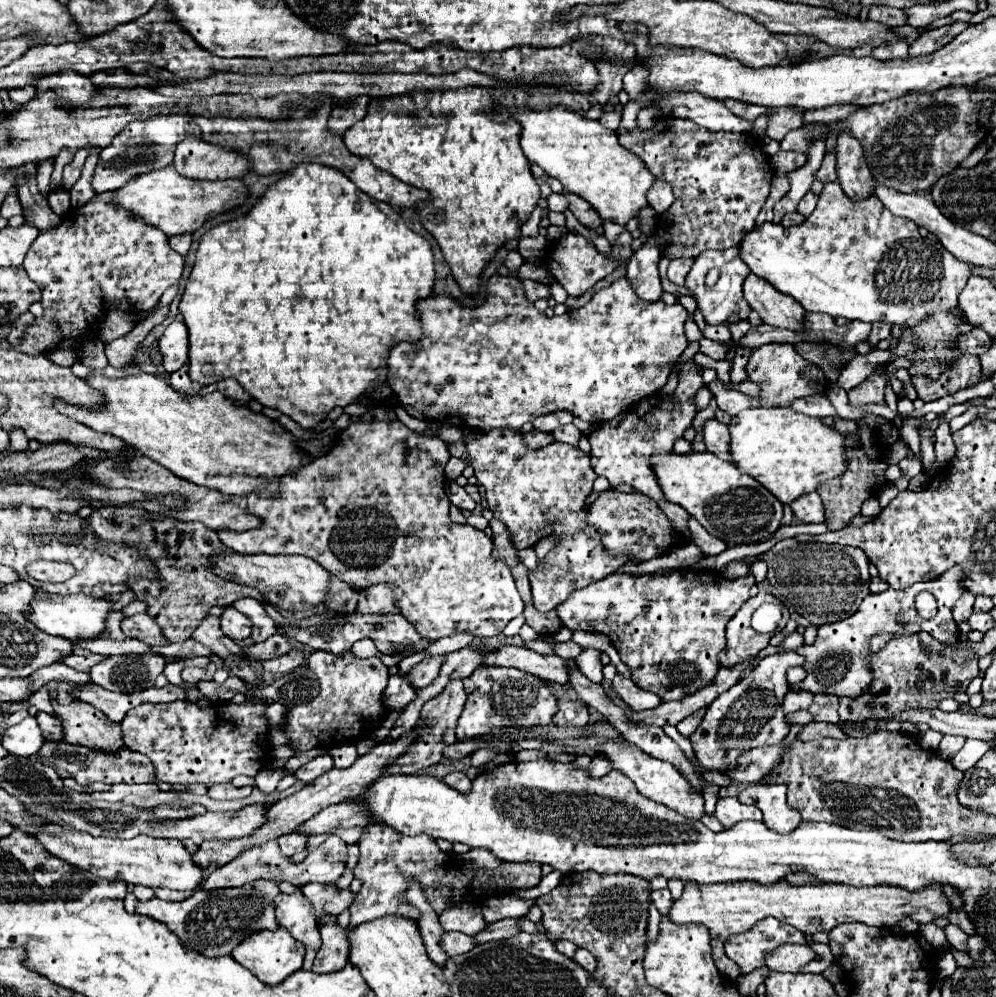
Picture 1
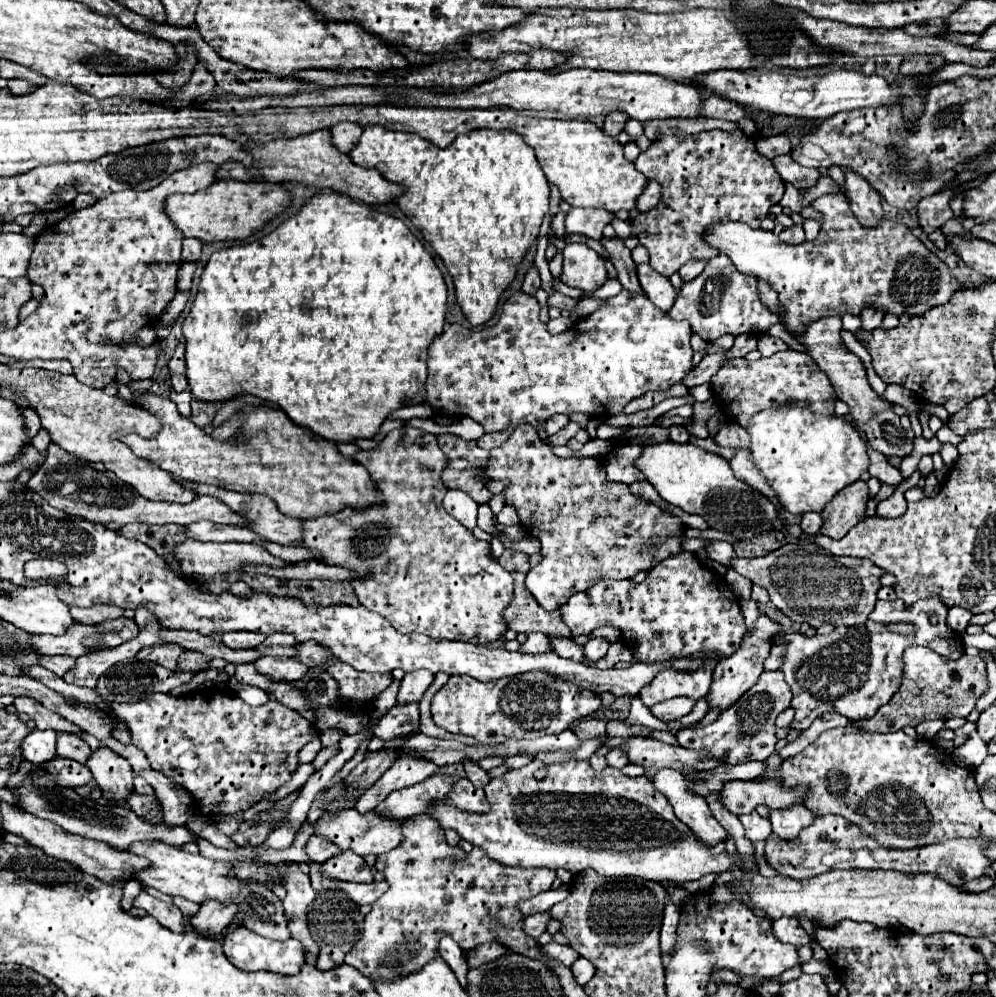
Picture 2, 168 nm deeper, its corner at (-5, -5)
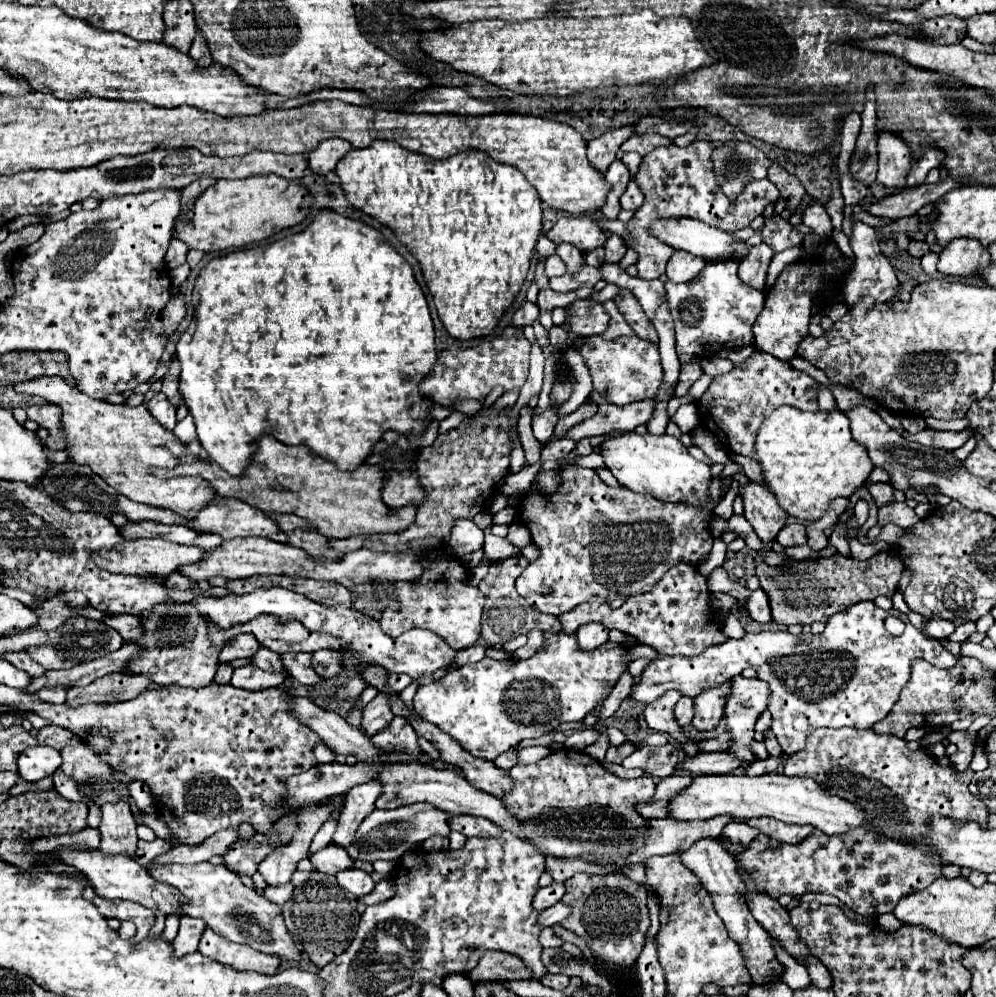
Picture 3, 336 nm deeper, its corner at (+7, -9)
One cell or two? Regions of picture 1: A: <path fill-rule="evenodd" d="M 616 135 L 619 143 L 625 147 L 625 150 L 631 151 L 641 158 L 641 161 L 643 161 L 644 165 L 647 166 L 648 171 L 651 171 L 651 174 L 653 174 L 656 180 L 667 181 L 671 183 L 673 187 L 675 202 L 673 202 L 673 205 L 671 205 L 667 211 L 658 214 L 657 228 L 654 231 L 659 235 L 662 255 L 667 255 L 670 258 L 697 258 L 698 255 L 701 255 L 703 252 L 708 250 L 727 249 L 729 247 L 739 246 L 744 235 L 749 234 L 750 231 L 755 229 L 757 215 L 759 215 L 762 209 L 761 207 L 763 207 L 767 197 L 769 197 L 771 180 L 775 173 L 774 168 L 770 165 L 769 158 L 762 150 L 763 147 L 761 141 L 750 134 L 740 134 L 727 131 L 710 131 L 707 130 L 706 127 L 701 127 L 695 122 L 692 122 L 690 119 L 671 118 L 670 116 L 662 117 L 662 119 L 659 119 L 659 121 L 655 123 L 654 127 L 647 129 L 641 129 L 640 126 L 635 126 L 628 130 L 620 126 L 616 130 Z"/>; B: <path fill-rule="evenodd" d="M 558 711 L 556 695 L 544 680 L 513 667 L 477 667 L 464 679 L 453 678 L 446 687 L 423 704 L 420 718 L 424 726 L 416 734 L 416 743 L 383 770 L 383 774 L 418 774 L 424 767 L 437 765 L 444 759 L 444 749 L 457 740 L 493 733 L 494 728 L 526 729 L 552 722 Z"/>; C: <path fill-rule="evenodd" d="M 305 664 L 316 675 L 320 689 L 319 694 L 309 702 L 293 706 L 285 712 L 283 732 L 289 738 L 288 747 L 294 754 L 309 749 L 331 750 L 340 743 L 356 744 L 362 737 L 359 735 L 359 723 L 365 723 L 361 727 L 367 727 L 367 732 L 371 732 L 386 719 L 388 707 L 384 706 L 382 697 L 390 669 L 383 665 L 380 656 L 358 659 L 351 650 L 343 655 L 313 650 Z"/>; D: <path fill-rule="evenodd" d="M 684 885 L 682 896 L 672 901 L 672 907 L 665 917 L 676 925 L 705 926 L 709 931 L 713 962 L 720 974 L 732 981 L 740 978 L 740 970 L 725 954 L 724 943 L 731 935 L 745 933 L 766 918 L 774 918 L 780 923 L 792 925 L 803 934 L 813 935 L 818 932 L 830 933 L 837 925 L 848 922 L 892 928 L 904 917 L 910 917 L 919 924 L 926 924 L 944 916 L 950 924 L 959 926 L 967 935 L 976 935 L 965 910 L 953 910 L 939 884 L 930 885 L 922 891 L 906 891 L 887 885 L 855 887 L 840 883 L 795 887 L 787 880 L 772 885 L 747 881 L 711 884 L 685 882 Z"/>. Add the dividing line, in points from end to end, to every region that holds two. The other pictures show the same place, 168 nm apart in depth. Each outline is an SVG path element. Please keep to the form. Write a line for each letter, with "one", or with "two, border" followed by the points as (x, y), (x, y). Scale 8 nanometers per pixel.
A: one
B: two, border (463, 679), (462, 682), (466, 694), (454, 730), (457, 739)
C: one
D: one

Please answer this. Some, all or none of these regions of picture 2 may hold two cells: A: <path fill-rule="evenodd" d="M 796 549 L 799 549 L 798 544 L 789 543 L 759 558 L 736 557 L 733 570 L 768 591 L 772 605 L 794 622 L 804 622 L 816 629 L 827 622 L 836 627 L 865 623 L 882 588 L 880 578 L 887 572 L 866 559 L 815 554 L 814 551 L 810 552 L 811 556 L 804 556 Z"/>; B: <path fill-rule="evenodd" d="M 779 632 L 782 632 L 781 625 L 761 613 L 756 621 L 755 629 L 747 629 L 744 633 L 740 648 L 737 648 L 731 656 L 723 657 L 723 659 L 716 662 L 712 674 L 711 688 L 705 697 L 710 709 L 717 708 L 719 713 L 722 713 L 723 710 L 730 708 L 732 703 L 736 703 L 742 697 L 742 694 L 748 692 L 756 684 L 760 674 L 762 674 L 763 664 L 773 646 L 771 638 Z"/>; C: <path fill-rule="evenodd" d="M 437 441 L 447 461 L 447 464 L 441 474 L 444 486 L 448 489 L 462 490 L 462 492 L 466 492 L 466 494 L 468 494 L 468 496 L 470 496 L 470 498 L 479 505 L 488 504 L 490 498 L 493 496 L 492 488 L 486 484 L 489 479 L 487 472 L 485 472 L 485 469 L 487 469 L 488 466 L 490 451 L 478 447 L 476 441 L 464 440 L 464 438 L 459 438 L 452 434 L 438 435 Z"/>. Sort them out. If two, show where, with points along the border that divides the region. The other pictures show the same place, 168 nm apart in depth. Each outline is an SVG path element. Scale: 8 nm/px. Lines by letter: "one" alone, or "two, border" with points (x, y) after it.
A: one
B: one
C: one

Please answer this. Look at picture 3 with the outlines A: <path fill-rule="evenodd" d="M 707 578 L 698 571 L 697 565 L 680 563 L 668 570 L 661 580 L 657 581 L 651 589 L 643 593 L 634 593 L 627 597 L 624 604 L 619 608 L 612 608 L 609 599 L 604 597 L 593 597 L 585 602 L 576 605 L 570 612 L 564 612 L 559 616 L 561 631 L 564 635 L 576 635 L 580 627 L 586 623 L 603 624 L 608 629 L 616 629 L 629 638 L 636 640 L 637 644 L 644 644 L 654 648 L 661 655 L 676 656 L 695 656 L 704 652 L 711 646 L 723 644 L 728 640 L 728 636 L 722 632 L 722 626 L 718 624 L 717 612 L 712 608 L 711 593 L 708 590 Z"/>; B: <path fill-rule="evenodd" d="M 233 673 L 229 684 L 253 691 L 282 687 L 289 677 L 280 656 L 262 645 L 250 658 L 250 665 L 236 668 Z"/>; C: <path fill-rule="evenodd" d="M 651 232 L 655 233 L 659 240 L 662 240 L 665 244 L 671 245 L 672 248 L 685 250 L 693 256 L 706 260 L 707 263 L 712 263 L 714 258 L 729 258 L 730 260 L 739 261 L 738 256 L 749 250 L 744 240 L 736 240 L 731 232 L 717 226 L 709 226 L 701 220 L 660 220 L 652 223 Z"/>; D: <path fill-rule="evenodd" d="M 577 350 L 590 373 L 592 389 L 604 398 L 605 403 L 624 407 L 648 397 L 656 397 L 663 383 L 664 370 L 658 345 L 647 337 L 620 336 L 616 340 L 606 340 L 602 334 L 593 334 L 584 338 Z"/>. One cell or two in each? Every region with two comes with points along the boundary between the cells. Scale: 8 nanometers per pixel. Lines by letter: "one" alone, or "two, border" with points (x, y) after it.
A: one
B: two, border (250, 665), (265, 670), (284, 671)
C: one
D: one

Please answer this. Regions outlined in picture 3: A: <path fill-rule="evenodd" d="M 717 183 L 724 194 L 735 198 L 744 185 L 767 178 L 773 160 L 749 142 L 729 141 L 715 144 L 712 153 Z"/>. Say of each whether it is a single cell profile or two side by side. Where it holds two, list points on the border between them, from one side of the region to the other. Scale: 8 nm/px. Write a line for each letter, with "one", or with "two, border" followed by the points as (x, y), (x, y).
A: one

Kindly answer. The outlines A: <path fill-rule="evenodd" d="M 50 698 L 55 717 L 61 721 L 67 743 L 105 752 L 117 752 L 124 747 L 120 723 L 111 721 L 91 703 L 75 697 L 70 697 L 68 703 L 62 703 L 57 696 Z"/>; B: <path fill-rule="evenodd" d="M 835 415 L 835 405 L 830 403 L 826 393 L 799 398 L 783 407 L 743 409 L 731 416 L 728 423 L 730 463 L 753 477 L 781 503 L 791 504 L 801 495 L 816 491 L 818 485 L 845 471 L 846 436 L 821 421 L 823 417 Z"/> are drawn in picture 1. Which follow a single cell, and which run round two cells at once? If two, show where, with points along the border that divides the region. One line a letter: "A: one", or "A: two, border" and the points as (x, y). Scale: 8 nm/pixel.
A: one
B: two, border (788, 405), (795, 411), (820, 419)

